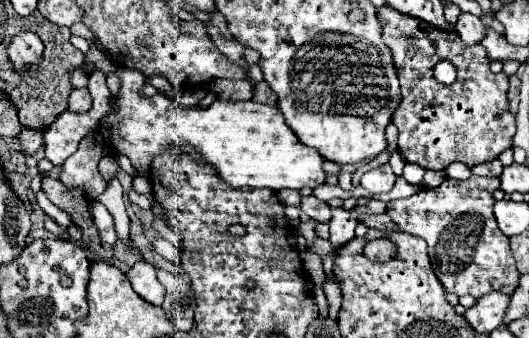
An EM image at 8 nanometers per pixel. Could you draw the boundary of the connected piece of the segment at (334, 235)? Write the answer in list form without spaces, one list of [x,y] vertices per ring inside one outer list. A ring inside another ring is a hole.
[[[340,207],[332,209],[334,217],[330,221],[330,243],[334,245],[334,251],[342,249],[348,241],[352,241],[356,235],[354,235],[354,229],[356,229],[356,221],[352,217],[350,211],[344,211]]]

